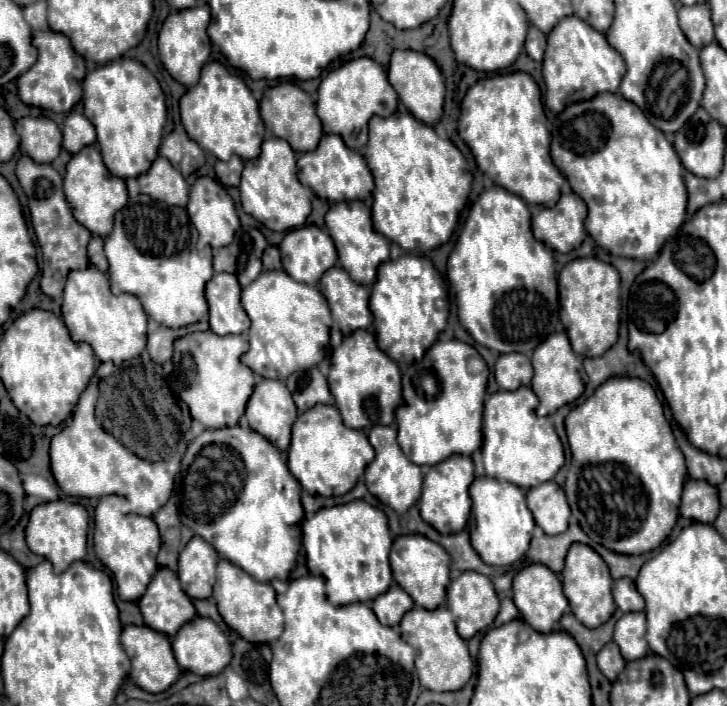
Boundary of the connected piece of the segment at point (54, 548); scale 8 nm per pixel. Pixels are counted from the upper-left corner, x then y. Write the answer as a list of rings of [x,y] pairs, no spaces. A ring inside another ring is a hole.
[[[64,499],[36,505],[26,525],[28,547],[36,555],[48,559],[54,565],[56,573],[62,573],[64,569],[68,569],[72,561],[78,561],[86,555],[86,537],[88,537],[88,511],[84,509],[84,505],[70,503]]]

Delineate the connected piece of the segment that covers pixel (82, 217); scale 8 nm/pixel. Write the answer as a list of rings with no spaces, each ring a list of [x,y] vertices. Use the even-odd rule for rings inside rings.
[[[88,145],[80,149],[80,153],[72,155],[64,174],[64,195],[76,221],[80,221],[80,225],[84,225],[94,235],[100,235],[100,237],[110,235],[114,213],[122,209],[128,201],[126,181],[108,173],[98,145]]]

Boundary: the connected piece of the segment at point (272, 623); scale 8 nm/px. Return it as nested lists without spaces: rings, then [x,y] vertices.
[[[222,559],[218,565],[214,597],[218,601],[218,611],[224,623],[250,643],[272,643],[284,631],[284,613],[276,603],[274,587],[270,583],[260,583],[252,579],[248,573],[244,573],[238,565],[230,563],[228,559]]]

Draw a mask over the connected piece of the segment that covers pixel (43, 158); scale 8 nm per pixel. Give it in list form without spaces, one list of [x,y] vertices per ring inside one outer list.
[[[22,117],[16,121],[16,133],[20,135],[20,149],[36,163],[52,163],[62,145],[62,133],[52,119],[46,117]]]

